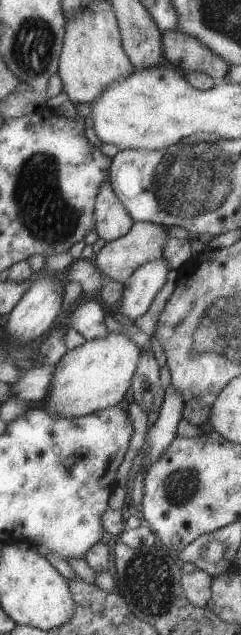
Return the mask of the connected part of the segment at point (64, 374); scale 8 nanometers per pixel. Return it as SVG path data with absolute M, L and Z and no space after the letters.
M109 333L105 338L85 341L81 346L66 350L53 364L51 384L47 398L41 400L41 410L49 412L53 418L77 418L115 406L129 389L131 378L139 362L139 352L127 336Z

